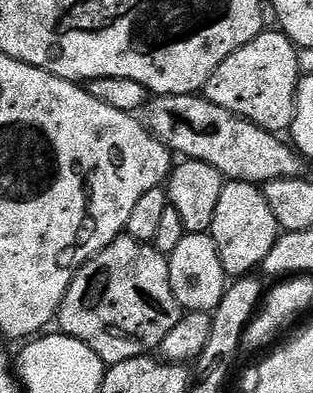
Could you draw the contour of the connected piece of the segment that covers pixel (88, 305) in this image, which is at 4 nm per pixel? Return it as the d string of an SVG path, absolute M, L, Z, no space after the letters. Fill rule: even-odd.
M123 233L116 241L112 241L112 245L90 258L76 273L58 310L56 327L61 334L76 341L84 341L84 345L88 345L88 349L92 349L92 353L96 353L103 363L113 365L157 352L164 337L172 333L172 328L182 320L183 314L184 308L180 301L176 301L176 293L172 293L169 258L161 255L151 244L138 243Z

